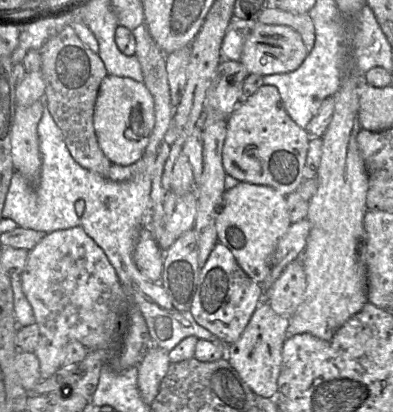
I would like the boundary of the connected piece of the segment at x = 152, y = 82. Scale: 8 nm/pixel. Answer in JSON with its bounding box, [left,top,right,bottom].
[132,23,175,154]

